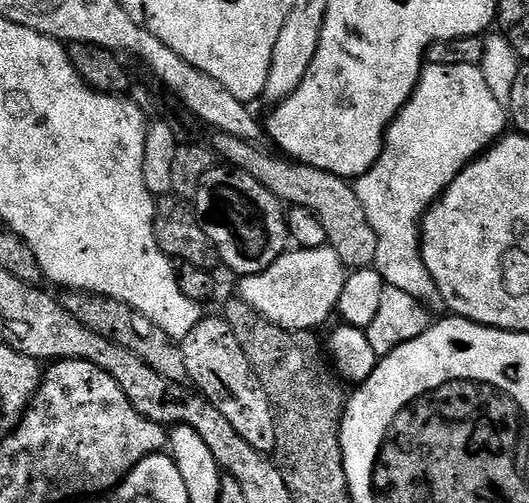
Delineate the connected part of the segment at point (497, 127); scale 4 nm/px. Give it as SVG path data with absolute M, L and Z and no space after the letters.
M428 64L421 71L414 94L405 102L404 109L392 119L388 133L384 135L384 149L378 162L374 162L369 172L354 180L358 202L362 202L362 210L366 210L366 218L380 243L374 267L382 274L387 287L403 290L410 294L410 298L418 298L418 302L422 302L429 310L444 308L442 294L438 294L438 286L434 278L430 278L426 262L420 258L420 226L424 214L443 196L450 182L458 178L464 167L487 152L505 135L507 128L504 127L509 127L509 124L510 116L506 106L494 98L493 91L490 86L486 86L486 78L482 78L482 70L477 65Z

